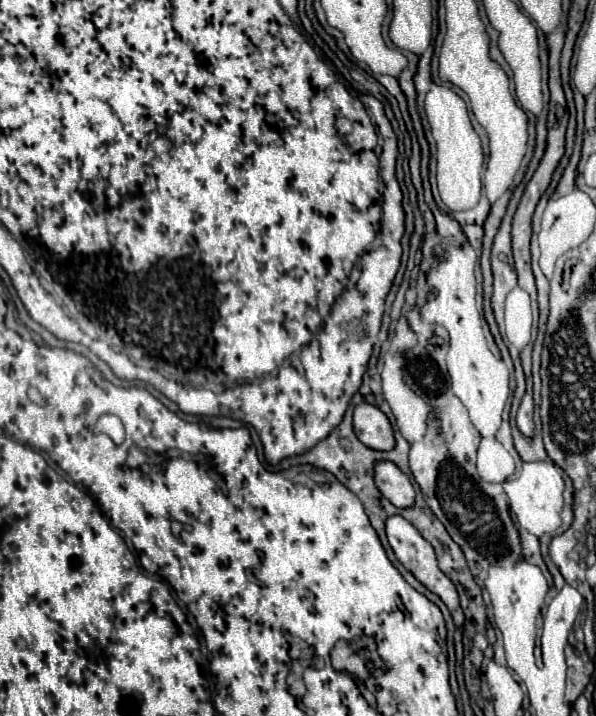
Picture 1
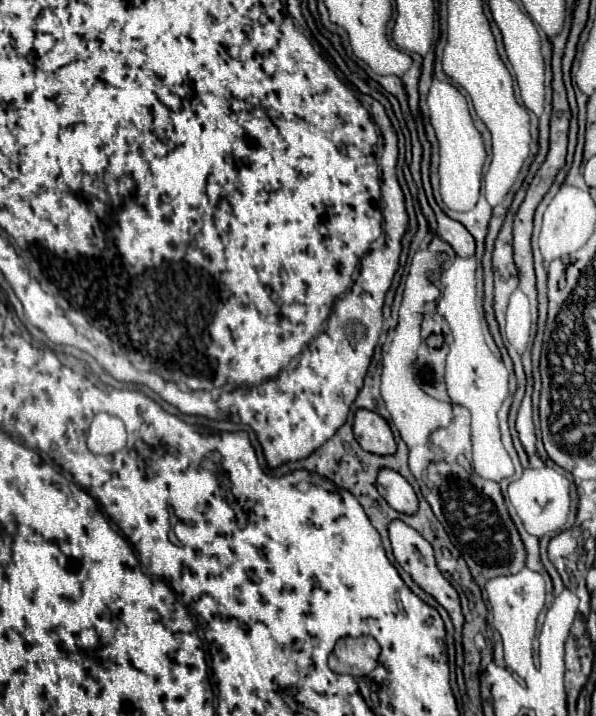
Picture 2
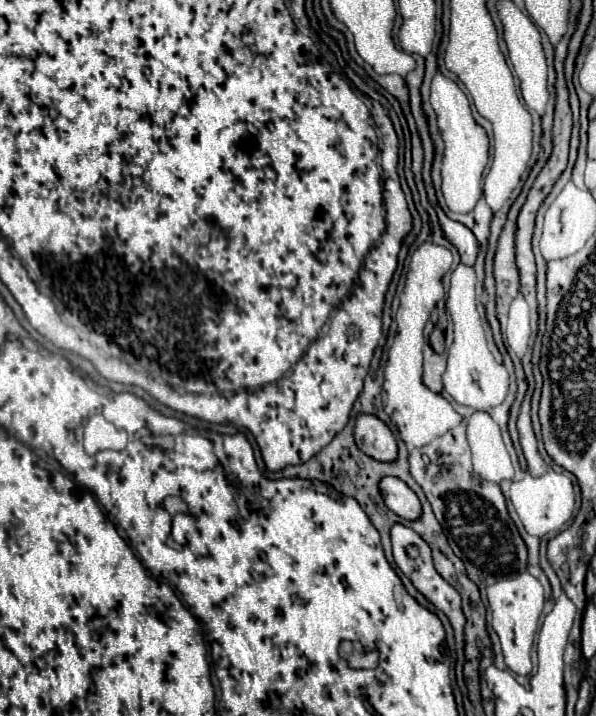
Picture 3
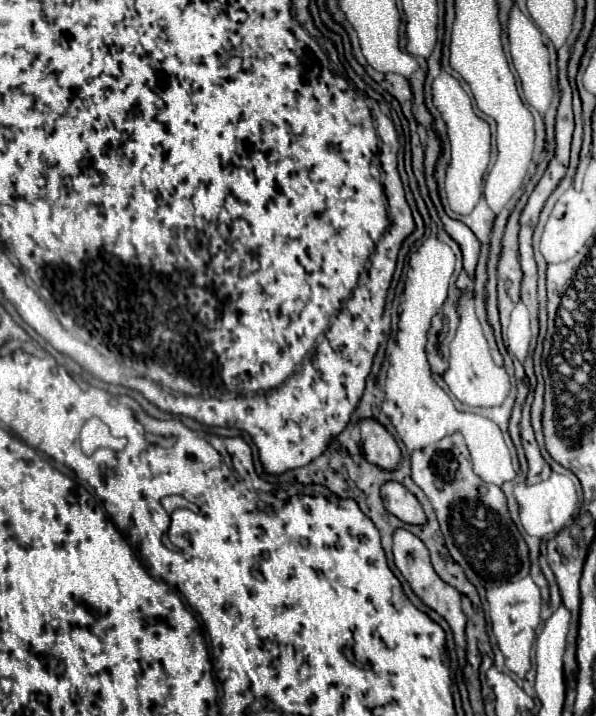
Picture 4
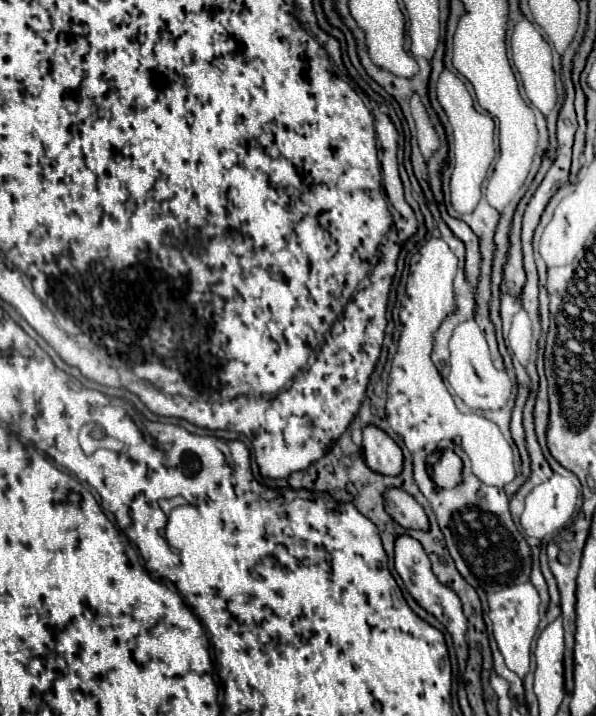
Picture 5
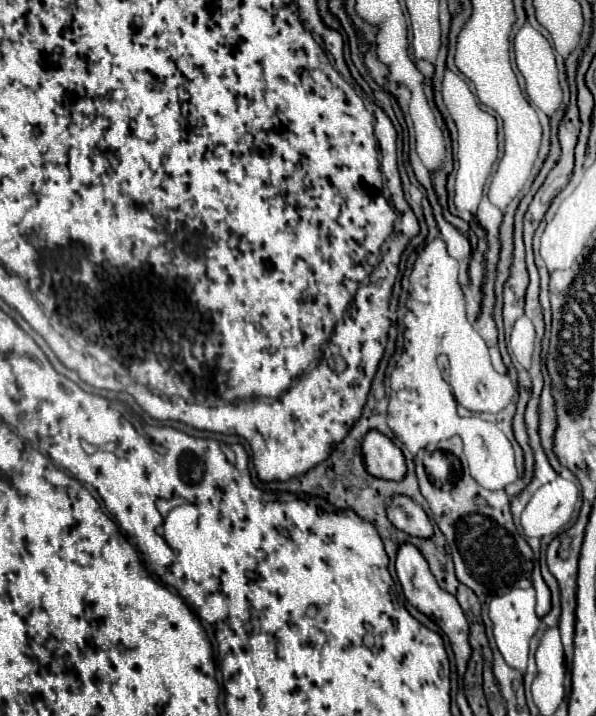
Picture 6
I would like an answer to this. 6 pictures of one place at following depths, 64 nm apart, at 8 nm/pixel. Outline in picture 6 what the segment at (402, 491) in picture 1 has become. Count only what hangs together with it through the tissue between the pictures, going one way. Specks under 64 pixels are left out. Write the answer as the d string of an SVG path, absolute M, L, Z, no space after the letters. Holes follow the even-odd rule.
M394 496L386 508L388 520L402 532L418 538L432 538L434 530L426 512L408 496Z

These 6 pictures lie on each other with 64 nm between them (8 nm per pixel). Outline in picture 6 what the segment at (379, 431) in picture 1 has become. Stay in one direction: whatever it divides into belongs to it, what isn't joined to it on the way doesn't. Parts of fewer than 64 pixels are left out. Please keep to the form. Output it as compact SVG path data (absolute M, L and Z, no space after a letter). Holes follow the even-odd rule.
M370 430L362 440L362 452L370 476L396 482L406 476L406 460L402 450L384 434Z

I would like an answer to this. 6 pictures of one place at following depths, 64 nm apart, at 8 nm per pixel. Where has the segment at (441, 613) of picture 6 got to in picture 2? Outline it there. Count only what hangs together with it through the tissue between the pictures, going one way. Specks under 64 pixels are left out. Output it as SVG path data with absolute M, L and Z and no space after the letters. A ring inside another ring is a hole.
M394 520L388 528L390 532L390 542L392 542L392 550L394 550L394 558L396 562L412 576L412 580L424 590L428 592L440 606L446 608L446 612L450 614L452 618L452 624L454 624L454 640L458 644L458 650L460 650L460 642L462 642L462 624L464 624L464 616L462 616L462 610L460 610L460 598L458 598L458 592L452 588L452 584L448 584L448 580L440 574L440 570L436 568L436 562L434 562L434 552L432 552L432 546L410 526L406 526L402 520Z

